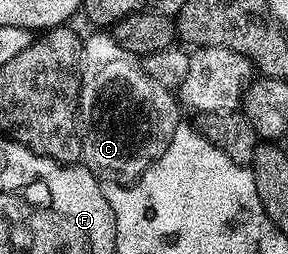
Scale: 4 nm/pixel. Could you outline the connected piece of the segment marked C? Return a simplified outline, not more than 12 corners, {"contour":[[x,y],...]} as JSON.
{"contour":[[108,33],[83,40],[85,168],[131,185],[181,104]]}

